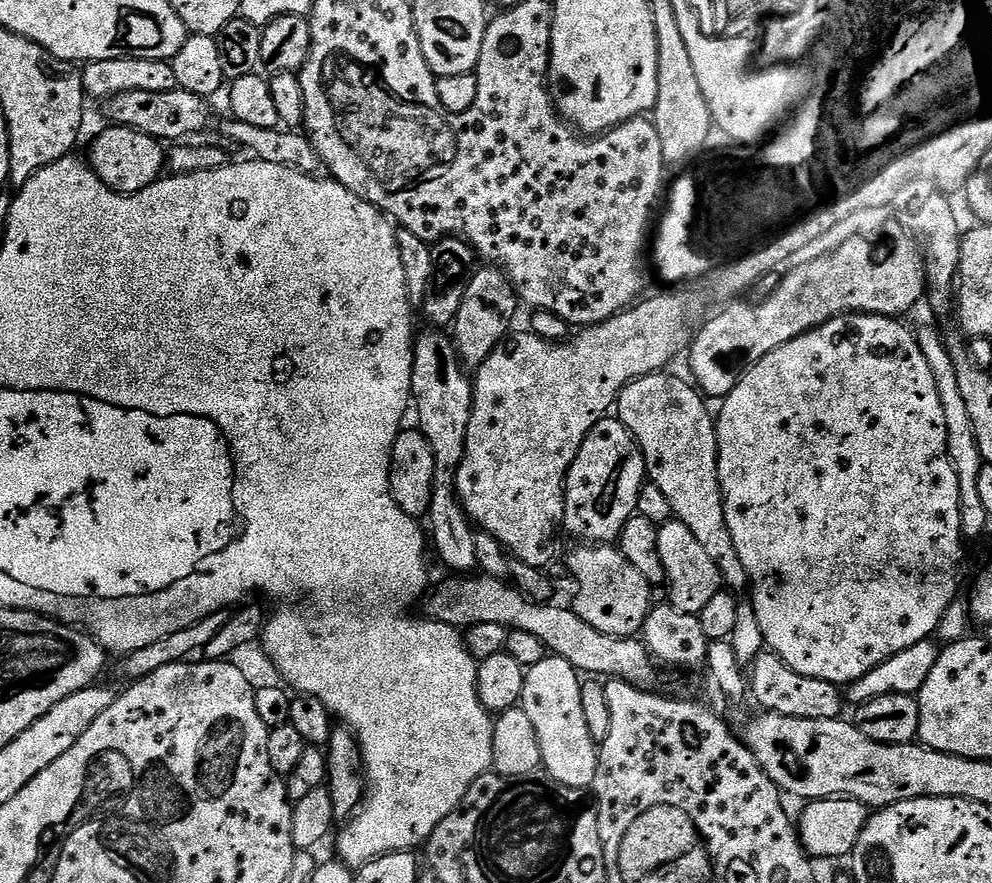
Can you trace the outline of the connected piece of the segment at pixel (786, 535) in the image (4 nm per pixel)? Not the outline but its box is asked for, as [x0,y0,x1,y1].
[715,312,966,686]

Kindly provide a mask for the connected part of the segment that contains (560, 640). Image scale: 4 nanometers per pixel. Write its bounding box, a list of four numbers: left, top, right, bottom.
[423,574,657,690]

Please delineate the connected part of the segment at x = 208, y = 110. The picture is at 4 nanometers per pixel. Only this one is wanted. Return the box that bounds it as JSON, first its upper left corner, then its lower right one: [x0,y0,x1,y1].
[103,89,212,142]

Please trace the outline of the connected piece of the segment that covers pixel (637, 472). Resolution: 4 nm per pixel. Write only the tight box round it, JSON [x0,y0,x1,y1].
[563,418,645,542]

